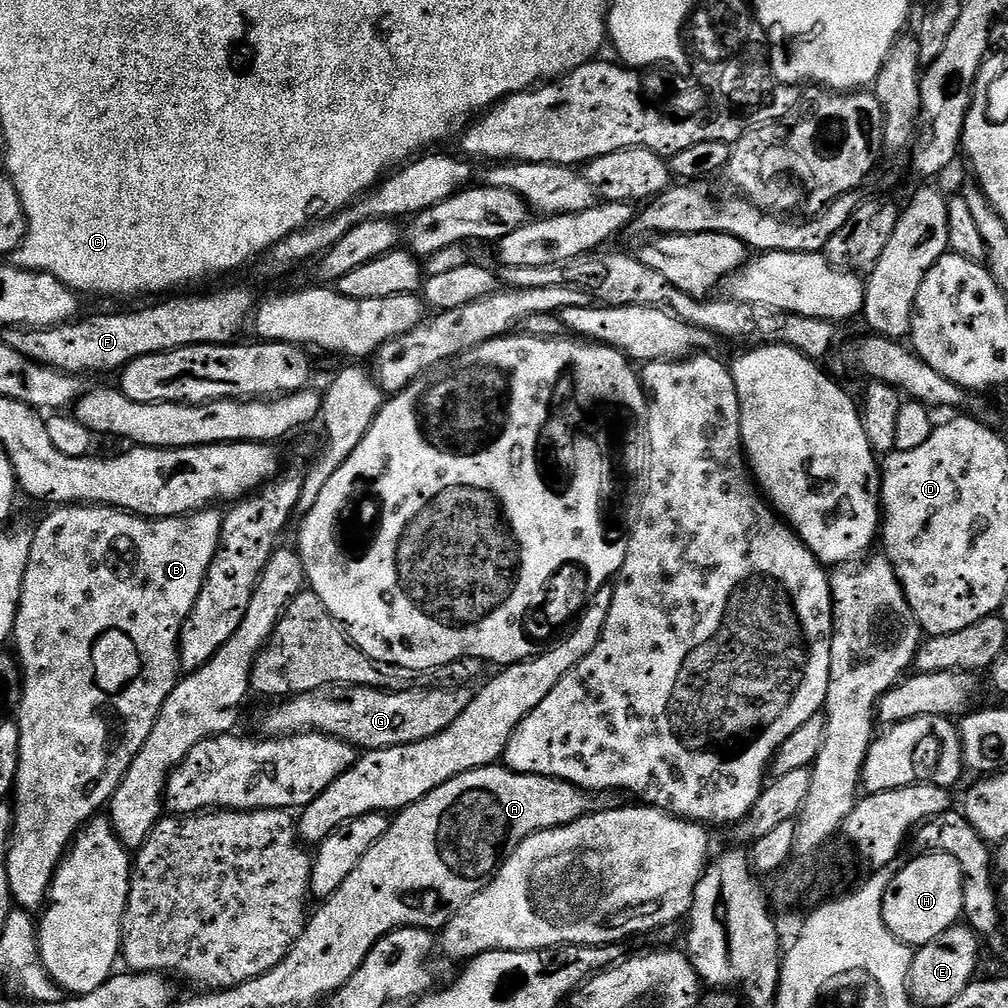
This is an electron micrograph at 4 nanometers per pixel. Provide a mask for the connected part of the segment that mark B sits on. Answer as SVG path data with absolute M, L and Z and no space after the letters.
M56 506L40 525L35 525L30 562L26 566L26 576L22 578L22 598L14 633L15 651L18 653L22 673L22 691L19 693L21 704L20 720L18 719L20 753L14 781L16 804L14 803L12 835L8 841L8 891L11 899L25 910L39 909L45 903L52 875L56 873L56 868L76 833L107 805L114 790L118 790L142 742L150 738L150 730L154 730L154 722L166 698L176 689L180 666L180 628L202 590L208 567L220 545L222 516L214 509L215 507L209 506L201 508L199 512L187 512L185 516L149 518L133 516L131 512L107 506Z

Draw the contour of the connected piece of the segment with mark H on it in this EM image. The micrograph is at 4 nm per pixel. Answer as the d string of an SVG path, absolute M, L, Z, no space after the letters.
M925 851L920 855L924 856L910 861L901 872L893 875L882 902L882 918L890 934L913 950L926 942L934 942L938 934L957 927L964 914L964 875L958 862L954 862L950 854L941 852Z

